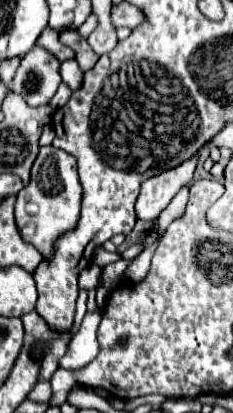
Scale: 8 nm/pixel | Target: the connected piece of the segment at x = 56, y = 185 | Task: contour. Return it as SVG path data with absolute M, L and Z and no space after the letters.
M54 145L40 147L40 153L32 165L32 179L16 195L16 225L22 239L32 243L44 257L50 255L56 237L76 227L76 221L80 217L80 197L82 185L78 181L76 159Z

